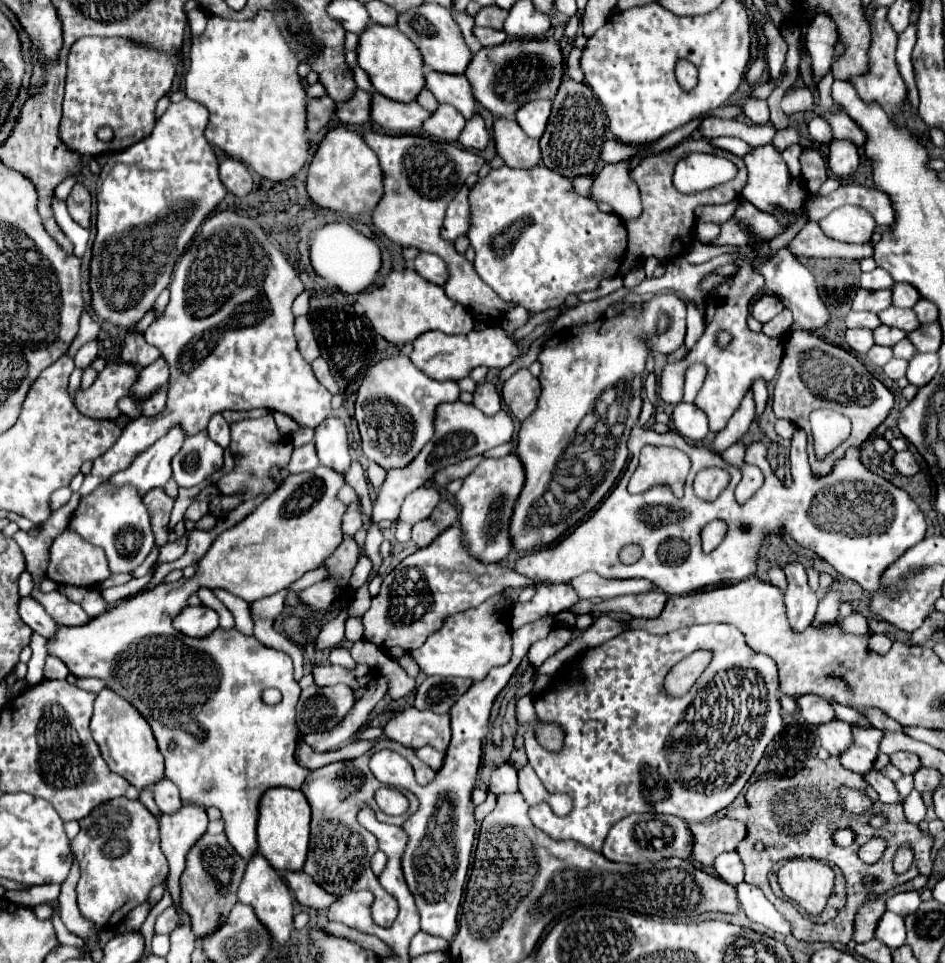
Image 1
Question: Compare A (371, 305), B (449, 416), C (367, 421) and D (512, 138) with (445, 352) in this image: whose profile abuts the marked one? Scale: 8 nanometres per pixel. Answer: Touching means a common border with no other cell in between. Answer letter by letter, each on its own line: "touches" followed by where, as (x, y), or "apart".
A: touches (442, 332)
B: apart
C: touches (428, 374)
D: apart

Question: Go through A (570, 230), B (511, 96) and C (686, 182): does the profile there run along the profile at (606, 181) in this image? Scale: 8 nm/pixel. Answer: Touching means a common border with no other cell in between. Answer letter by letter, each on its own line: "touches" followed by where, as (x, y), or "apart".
A: touches (618, 215)
B: apart
C: apart

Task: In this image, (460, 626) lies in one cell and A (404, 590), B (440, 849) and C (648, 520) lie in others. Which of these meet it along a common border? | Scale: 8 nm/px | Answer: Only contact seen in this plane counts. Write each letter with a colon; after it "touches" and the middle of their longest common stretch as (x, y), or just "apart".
A: touches (452, 616)
B: touches (502, 664)
C: touches (506, 621)

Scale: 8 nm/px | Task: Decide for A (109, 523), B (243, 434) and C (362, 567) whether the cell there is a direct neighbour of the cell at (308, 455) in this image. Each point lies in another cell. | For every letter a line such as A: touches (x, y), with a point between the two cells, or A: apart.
A: apart
B: touches (289, 459)
C: apart

